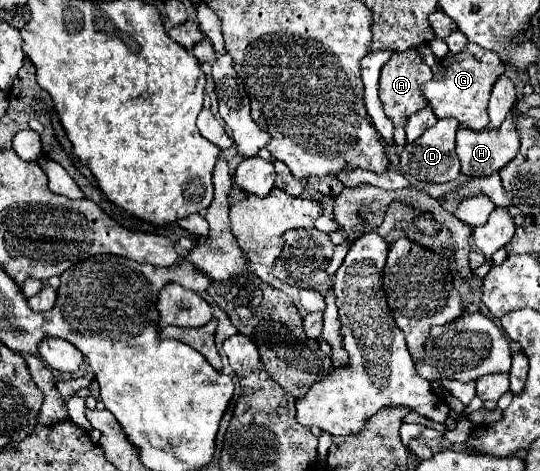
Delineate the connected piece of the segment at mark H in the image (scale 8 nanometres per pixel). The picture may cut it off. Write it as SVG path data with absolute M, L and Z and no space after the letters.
M514 115L506 117L506 125L502 125L500 129L482 129L474 133L472 129L460 127L456 135L456 153L460 157L462 173L472 177L486 177L500 171L506 163L510 163L516 157L518 149L520 149L520 137L518 129L514 129Z

